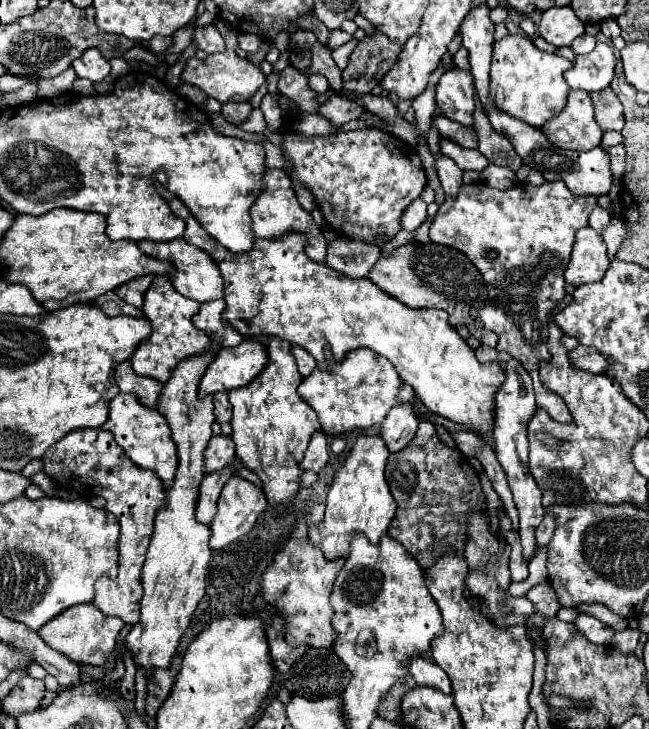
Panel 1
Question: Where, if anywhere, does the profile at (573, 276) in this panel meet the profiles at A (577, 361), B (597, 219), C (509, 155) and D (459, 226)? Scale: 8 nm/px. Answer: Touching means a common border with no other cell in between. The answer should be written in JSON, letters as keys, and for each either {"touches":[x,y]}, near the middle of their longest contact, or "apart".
{"A":"apart","B":{"touches":[594,229]},"C":"apart","D":{"touches":[571,252]}}

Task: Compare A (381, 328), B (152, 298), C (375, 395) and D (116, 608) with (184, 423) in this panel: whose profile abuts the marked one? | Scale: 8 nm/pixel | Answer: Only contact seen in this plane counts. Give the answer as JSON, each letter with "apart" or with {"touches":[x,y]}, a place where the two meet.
{"A":"apart","B":{"touches":[187,358]},"C":"apart","D":{"touches":[145,557]}}

